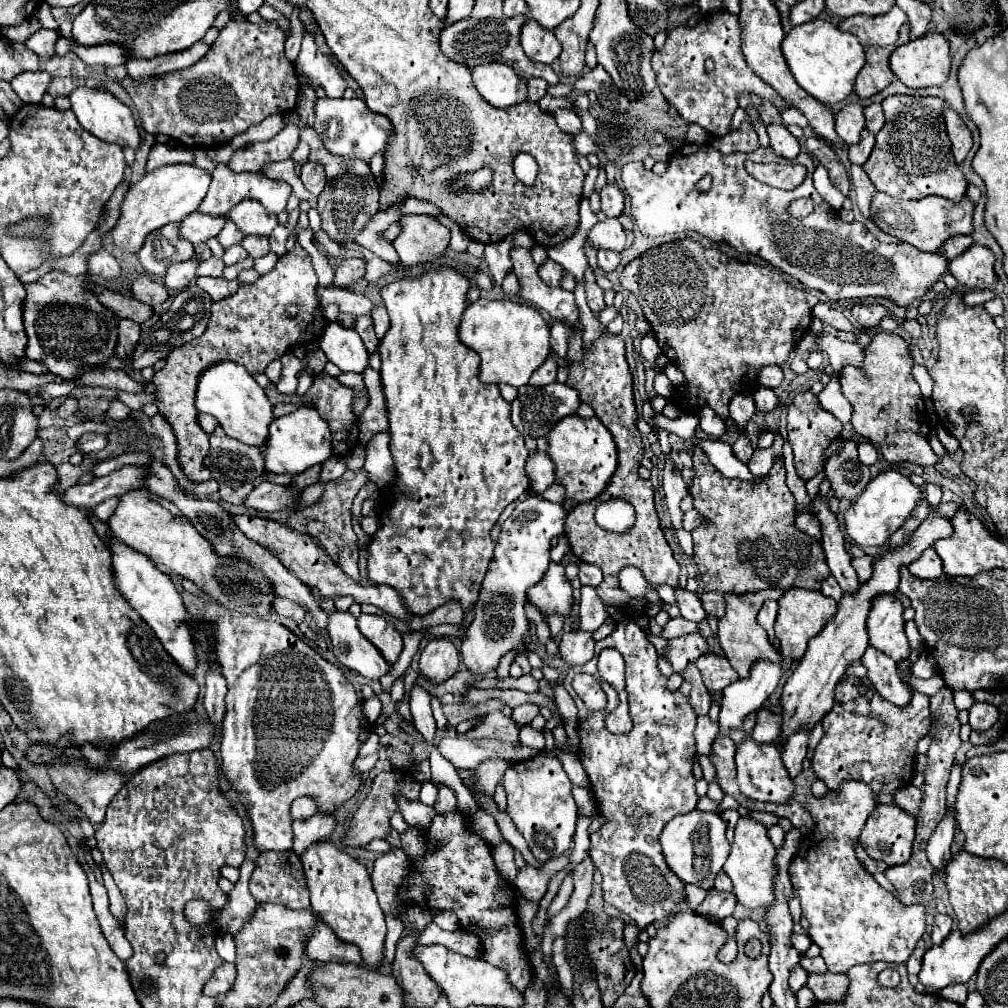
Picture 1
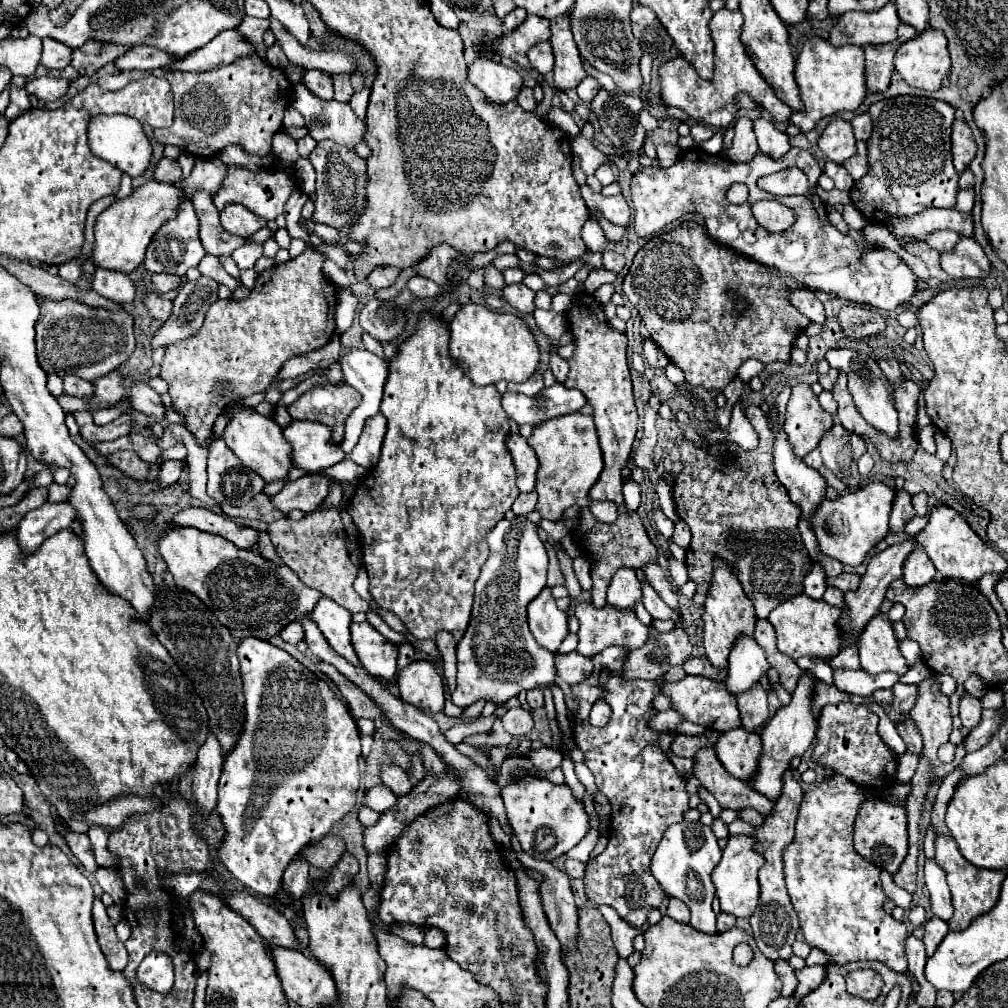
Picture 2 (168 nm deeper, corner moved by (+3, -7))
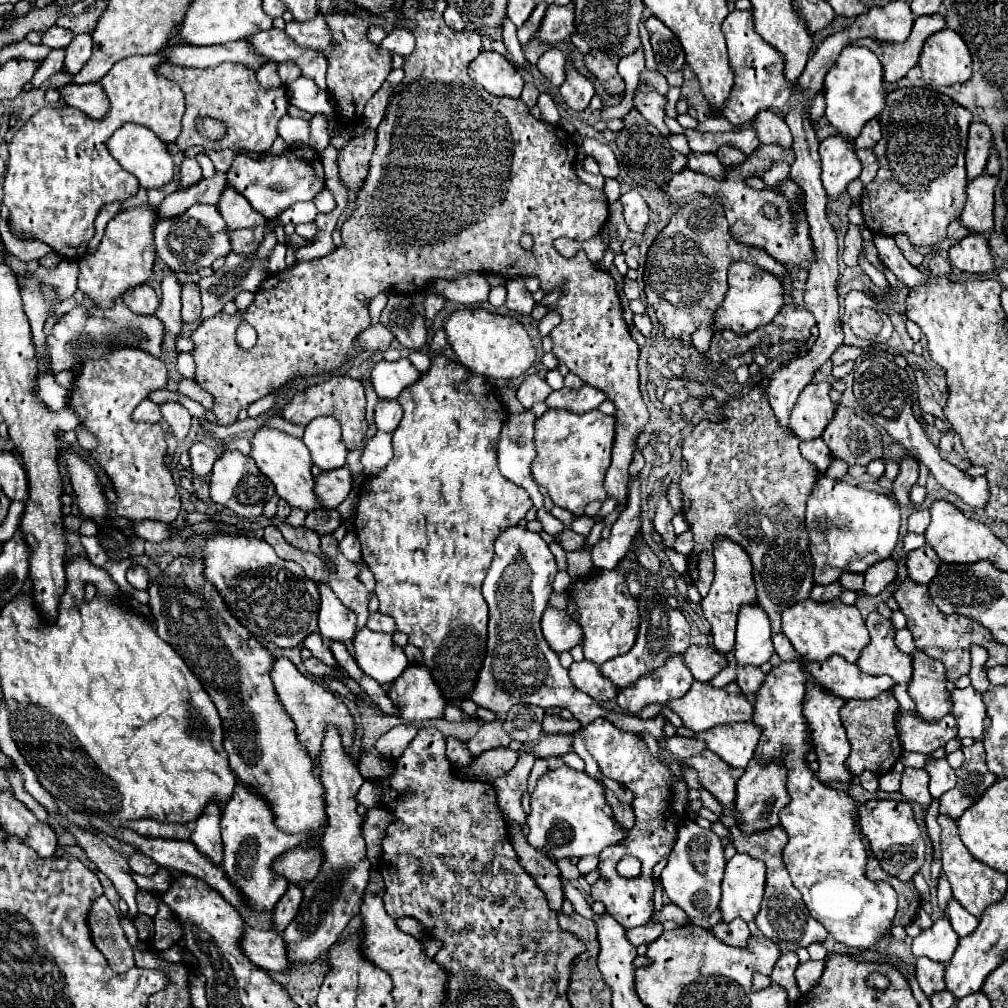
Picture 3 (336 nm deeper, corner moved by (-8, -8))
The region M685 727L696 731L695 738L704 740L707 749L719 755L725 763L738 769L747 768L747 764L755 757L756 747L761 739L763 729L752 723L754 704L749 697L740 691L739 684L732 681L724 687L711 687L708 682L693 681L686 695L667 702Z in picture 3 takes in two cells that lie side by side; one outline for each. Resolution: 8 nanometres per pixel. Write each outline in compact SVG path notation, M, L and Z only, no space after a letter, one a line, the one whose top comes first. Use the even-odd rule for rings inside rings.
M694 680L686 695L667 702L666 705L681 717L681 721L685 727L693 729L696 732L707 731L707 729L719 725L752 722L754 715L754 704L751 697L740 691L739 684L736 681L732 681L724 687L717 688L711 687L708 682Z
M741 722L712 727L694 736L704 740L706 748L719 755L731 767L745 769L755 757L762 733L763 729L755 723Z

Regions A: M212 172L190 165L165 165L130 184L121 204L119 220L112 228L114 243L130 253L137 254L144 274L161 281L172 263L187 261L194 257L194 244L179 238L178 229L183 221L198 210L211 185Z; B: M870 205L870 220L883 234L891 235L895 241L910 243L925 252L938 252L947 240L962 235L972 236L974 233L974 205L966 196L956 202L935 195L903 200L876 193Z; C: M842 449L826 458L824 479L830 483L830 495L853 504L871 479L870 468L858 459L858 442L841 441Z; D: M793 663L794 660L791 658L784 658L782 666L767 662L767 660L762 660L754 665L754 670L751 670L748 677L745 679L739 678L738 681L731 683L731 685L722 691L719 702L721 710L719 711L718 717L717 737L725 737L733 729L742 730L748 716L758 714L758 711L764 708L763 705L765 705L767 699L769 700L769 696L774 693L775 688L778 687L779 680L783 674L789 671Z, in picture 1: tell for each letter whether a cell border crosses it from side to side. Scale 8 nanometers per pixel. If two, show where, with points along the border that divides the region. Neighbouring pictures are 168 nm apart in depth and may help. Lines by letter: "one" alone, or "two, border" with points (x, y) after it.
A: two, border (179, 223), (169, 222), (153, 230), (144, 239), (139, 250), (135, 253)
B: one
C: one
D: one

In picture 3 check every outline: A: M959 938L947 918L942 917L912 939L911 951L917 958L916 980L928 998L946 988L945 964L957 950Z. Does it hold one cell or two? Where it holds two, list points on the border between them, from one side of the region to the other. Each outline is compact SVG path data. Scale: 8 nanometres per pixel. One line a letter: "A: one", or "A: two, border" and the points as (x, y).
A: two, border (917, 958), (924, 955), (944, 964)

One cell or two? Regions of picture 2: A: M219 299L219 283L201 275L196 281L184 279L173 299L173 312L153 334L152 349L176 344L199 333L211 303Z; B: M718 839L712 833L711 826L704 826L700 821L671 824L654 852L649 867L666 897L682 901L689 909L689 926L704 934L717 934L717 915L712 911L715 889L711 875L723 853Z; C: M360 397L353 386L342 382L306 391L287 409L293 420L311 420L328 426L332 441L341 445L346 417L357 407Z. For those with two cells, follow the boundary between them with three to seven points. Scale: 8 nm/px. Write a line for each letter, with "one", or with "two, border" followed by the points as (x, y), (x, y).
A: one
B: one
C: one

